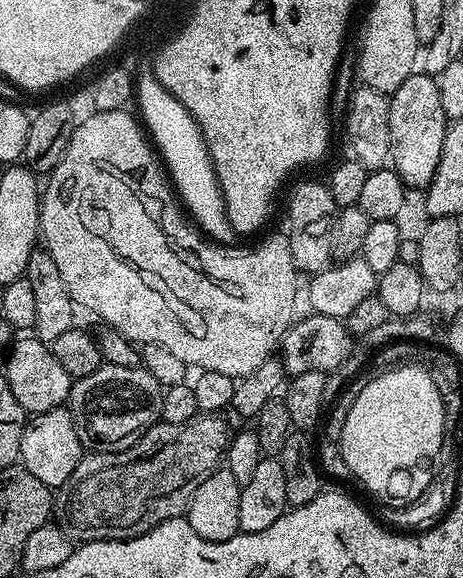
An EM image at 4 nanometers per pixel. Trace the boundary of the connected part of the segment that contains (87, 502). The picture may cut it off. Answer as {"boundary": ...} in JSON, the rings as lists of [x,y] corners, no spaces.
{"boundary":[[[199,415],[188,419],[188,423],[162,421],[124,451],[87,452],[76,471],[53,494],[52,517],[58,528],[74,543],[127,541],[168,519],[183,516],[196,487],[223,460],[228,432],[222,419],[218,415]]]}

